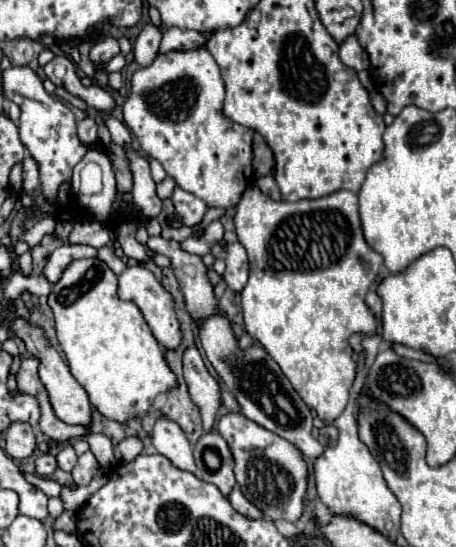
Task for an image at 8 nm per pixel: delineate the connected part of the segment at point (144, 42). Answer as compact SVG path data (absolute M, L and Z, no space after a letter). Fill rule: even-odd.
M152 23L146 25L140 31L140 35L138 35L136 43L134 43L134 59L136 59L136 63L140 67L146 67L156 59L160 39L162 39L162 31L158 27L154 27Z

